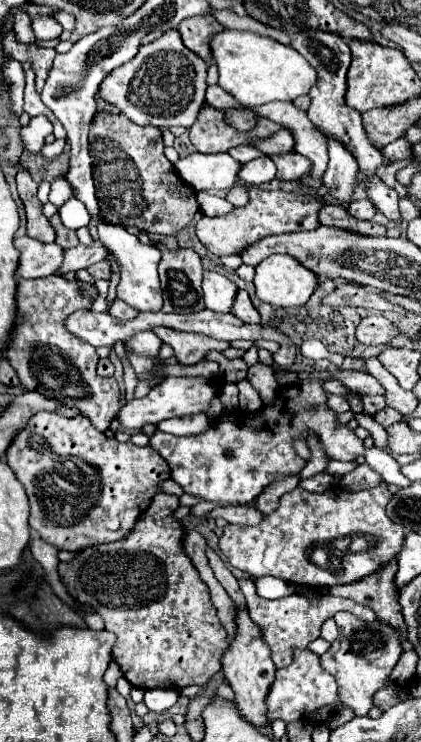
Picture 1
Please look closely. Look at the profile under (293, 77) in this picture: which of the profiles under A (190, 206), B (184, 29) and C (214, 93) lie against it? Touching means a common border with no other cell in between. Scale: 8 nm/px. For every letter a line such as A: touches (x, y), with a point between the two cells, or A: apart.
A: apart
B: touches (208, 43)
C: touches (229, 94)

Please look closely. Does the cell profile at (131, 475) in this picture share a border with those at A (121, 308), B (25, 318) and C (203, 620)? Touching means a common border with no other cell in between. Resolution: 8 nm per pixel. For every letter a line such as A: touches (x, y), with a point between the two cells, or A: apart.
A: apart
B: touches (91, 423)
C: touches (109, 541)

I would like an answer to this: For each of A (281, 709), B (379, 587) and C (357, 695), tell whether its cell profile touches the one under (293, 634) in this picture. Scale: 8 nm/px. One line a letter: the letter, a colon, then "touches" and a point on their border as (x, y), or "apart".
A: touches (293, 657)
B: touches (353, 600)
C: touches (355, 615)

